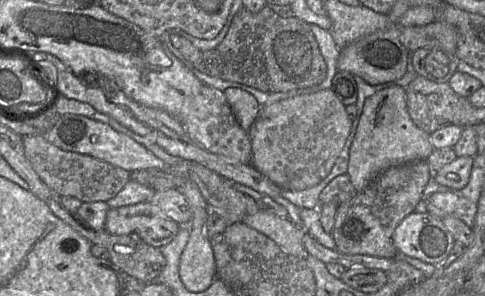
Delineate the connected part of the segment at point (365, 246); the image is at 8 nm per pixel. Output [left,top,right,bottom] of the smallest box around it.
[331,159,432,259]

